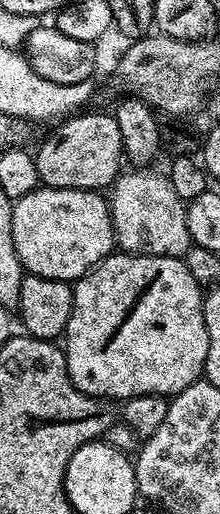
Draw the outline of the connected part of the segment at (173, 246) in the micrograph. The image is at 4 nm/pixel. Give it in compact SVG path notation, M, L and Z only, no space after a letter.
M126 170L119 175L108 196L117 247L123 253L135 256L185 257L192 246L186 204L177 196L165 175L150 172L154 170L130 171L134 172Z

